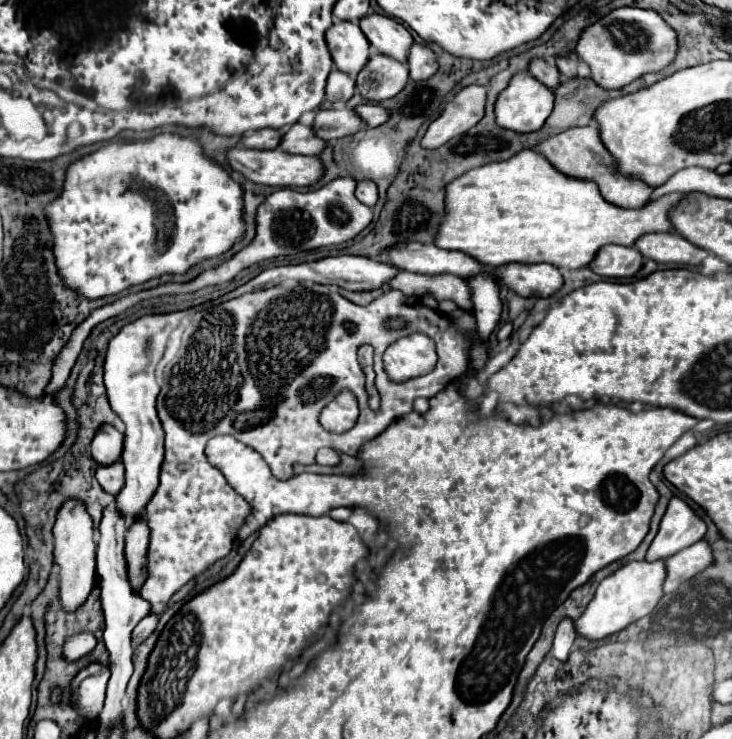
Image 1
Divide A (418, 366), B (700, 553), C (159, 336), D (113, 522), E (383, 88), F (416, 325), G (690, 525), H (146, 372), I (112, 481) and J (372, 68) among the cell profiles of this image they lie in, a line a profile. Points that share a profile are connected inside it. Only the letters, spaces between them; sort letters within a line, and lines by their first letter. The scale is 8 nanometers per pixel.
A
B
C H
D
E J
F
G
I

